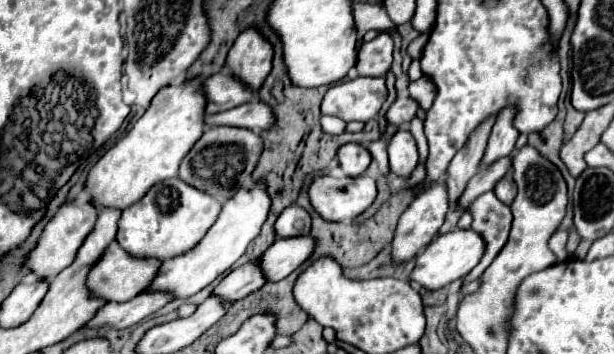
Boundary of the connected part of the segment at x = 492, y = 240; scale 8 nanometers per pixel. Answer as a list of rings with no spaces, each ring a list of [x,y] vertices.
[[[487,191],[479,195],[471,205],[469,205],[471,217],[473,217],[473,229],[483,235],[485,239],[485,255],[483,263],[475,267],[464,277],[463,284],[467,284],[483,275],[483,271],[489,267],[489,263],[495,259],[495,255],[503,249],[509,237],[511,229],[511,209],[501,203],[493,191]]]

